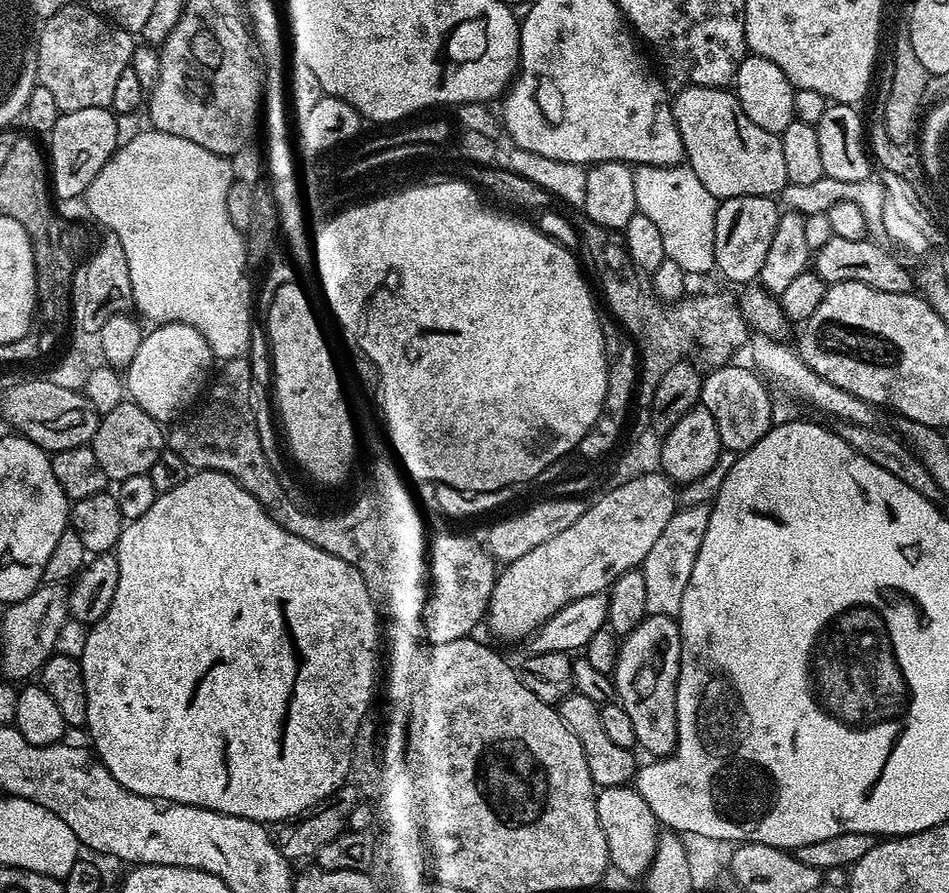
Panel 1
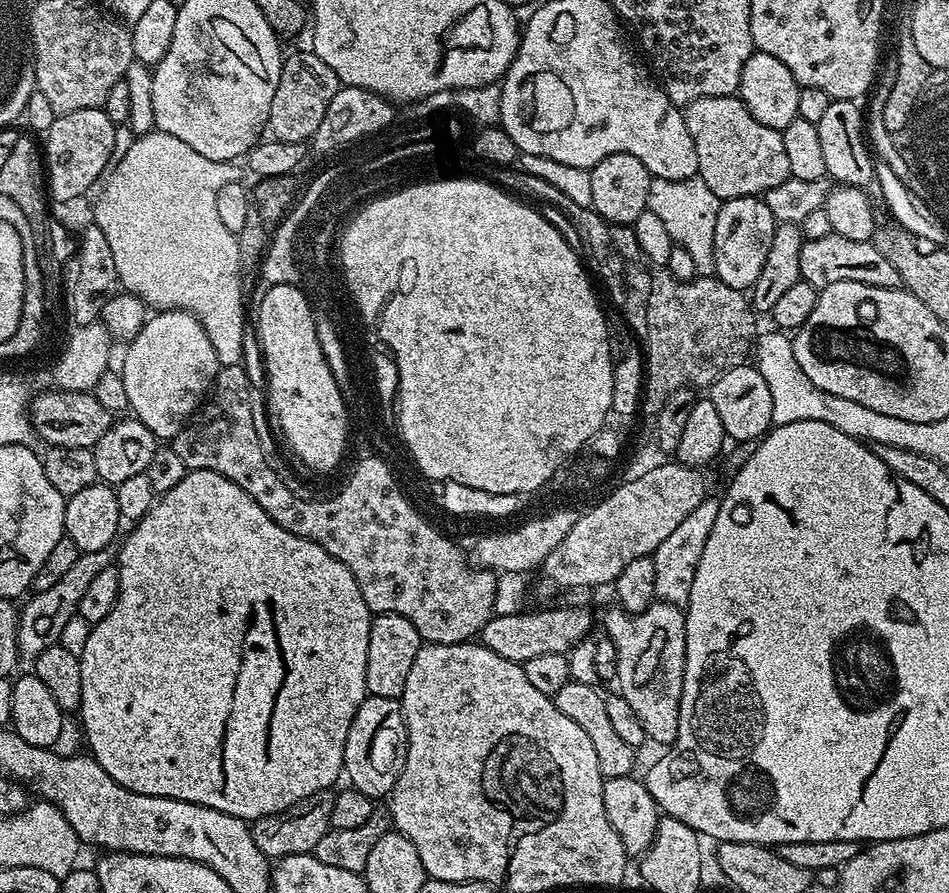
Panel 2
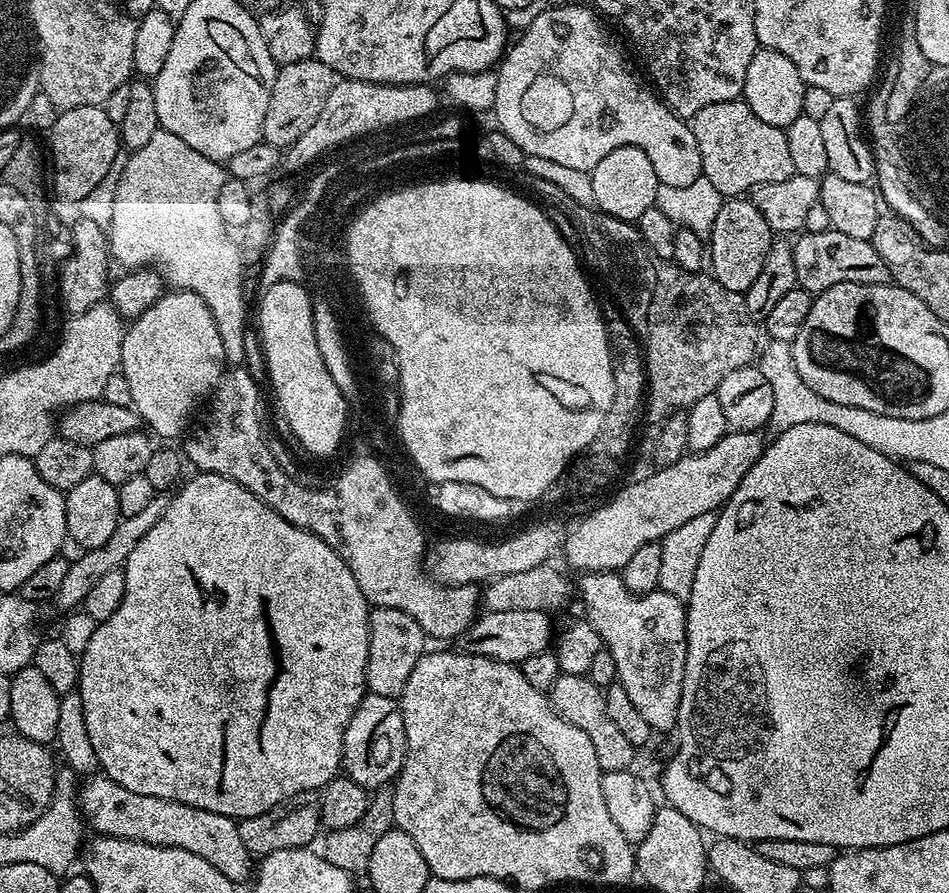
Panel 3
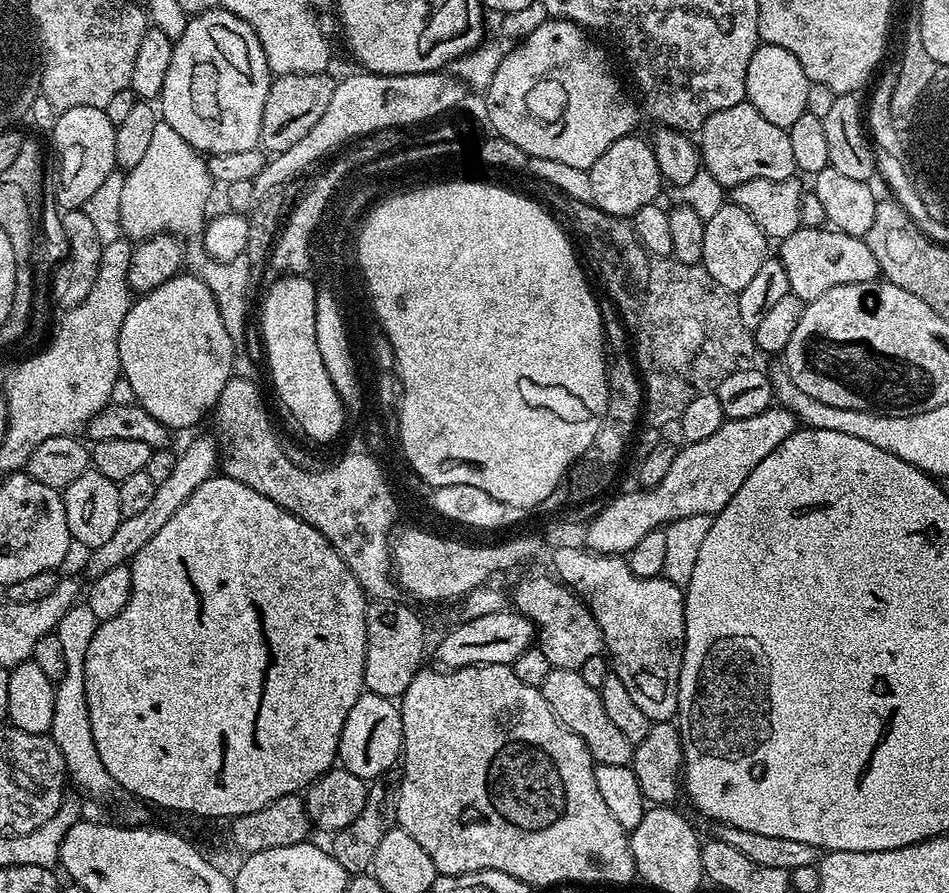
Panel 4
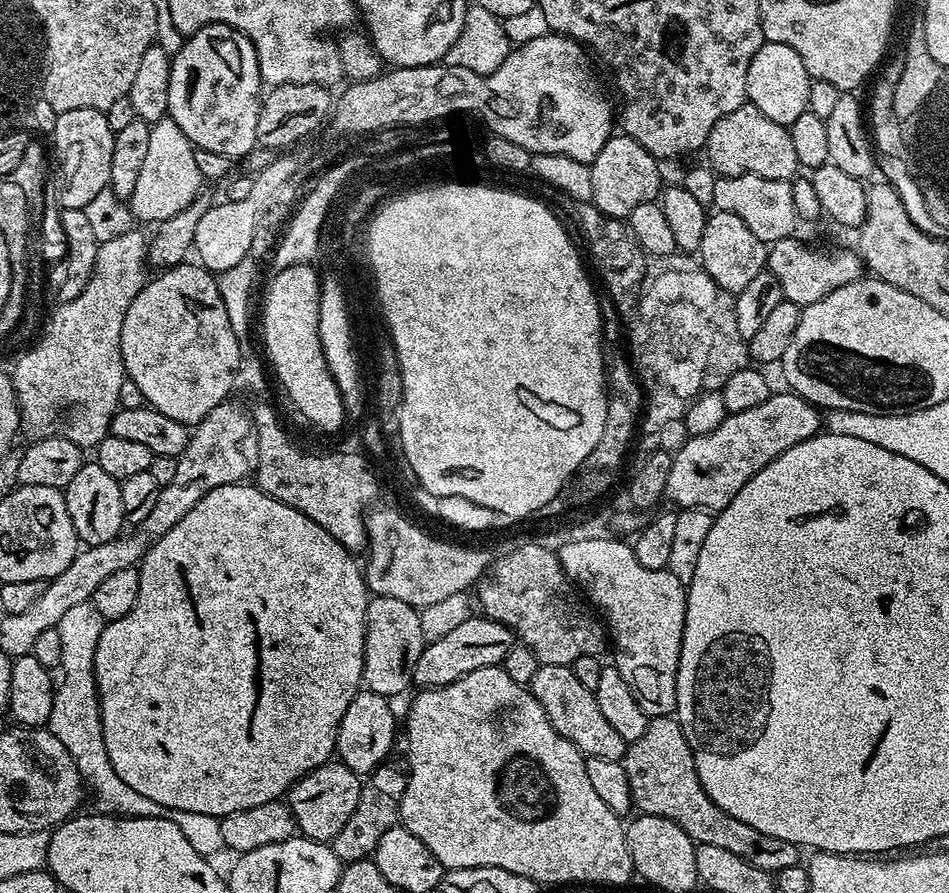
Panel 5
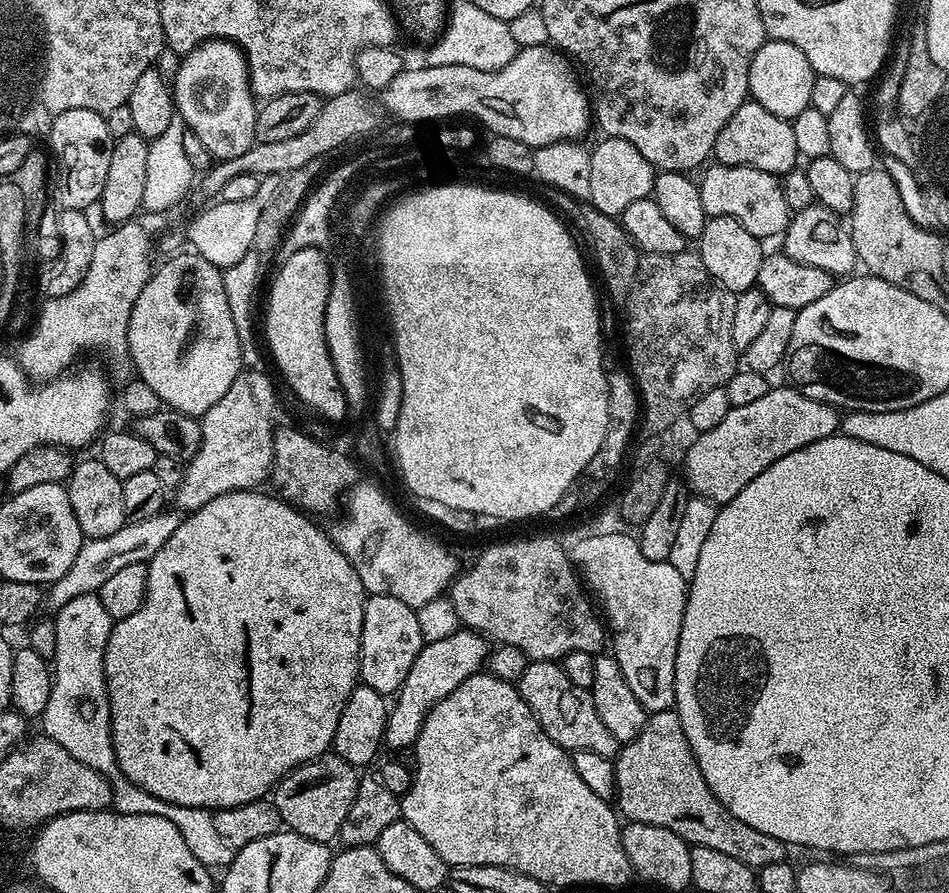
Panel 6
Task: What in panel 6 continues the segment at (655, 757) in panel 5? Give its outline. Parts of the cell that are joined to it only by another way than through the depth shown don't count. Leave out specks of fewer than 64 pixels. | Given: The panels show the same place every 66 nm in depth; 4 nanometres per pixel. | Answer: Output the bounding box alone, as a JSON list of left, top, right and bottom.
[614,710,789,870]

